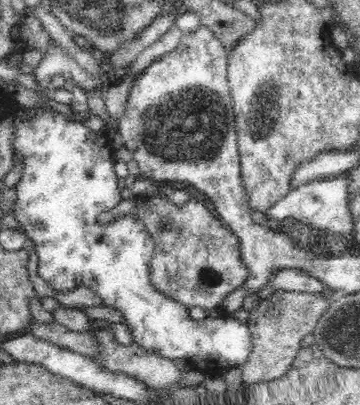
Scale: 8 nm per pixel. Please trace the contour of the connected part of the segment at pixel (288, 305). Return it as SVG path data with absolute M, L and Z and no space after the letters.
M276 290L270 297L259 298L257 306L249 310L248 328L253 349L242 367L243 386L279 379L292 368L294 359L304 347L304 340L315 331L318 321L331 300L322 294Z

